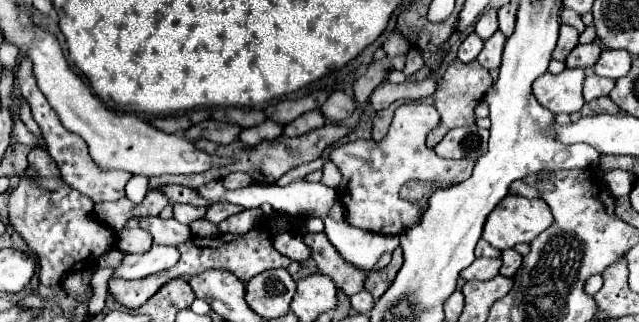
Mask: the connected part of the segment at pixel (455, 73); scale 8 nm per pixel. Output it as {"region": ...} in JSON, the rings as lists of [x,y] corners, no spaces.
{"region":[[[455,59],[445,75],[439,79],[439,87],[437,91],[425,99],[427,105],[433,105],[437,109],[437,113],[441,115],[441,121],[439,125],[427,135],[427,145],[429,147],[435,147],[451,129],[455,127],[463,127],[463,125],[471,125],[475,123],[473,119],[473,109],[475,105],[483,99],[483,93],[487,93],[487,89],[493,85],[493,79],[489,75],[487,69],[483,69],[477,61],[471,61],[471,63],[461,63],[459,59]]]}

